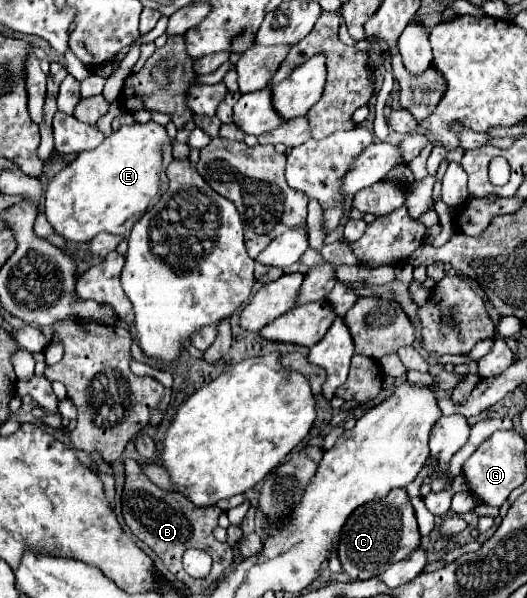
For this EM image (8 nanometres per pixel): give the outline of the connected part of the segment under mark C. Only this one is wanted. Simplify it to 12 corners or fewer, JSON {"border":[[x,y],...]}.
{"border":[[395,488],[349,516],[339,560],[351,580],[383,574],[421,536]]}

